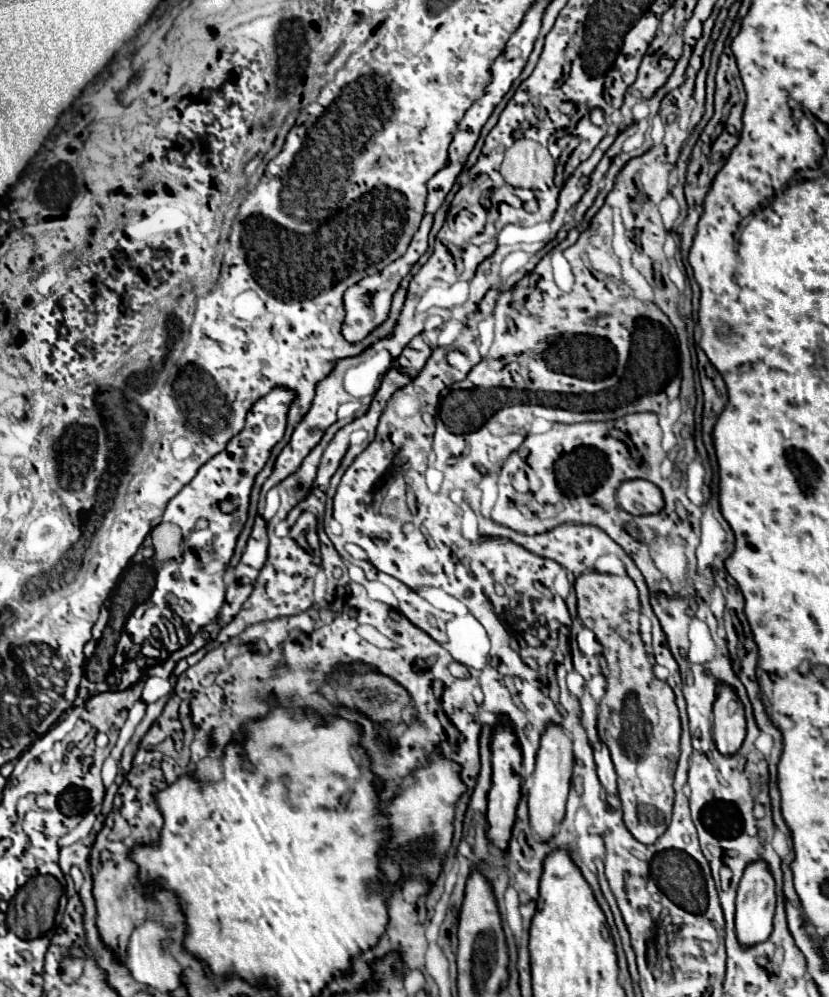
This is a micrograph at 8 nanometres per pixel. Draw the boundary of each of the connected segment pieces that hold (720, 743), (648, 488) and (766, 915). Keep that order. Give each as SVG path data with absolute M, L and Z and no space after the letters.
M725 683L717 685L717 699L713 703L713 739L723 755L739 751L745 739L745 709L735 691Z
M645 479L621 483L617 491L617 503L631 515L653 515L665 507L661 489Z
M763 859L749 863L739 889L737 889L737 917L735 917L735 929L737 929L737 939L743 945L755 945L765 941L771 935L771 923L773 923L773 913L775 913L775 879L771 871L767 871L767 863Z

